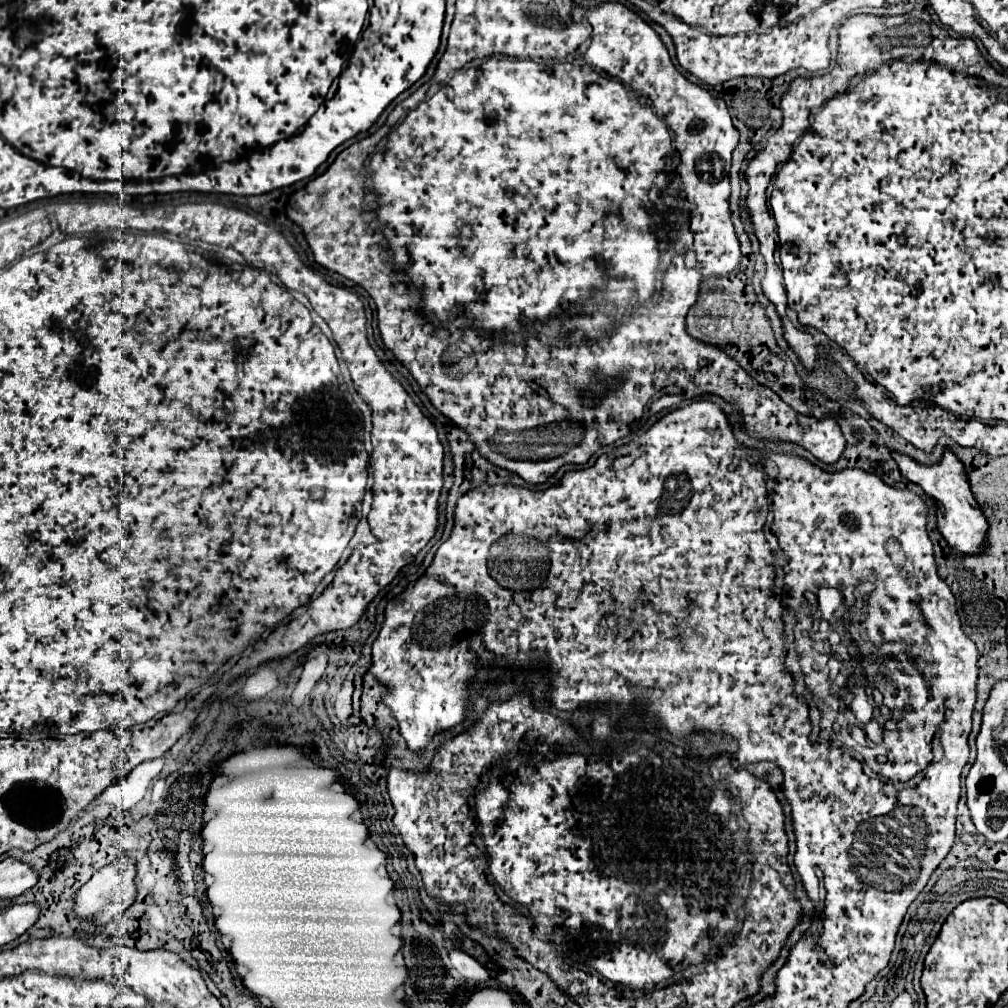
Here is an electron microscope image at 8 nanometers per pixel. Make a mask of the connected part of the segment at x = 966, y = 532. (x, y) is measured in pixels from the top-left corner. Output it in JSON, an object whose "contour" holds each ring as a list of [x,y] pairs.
{"contour":[[[894,452],[892,454],[902,476],[908,478],[912,484],[918,484],[934,502],[938,508],[938,530],[940,534],[946,538],[946,542],[950,544],[950,548],[954,548],[958,554],[982,554],[986,548],[986,532],[988,532],[988,522],[984,512],[978,508],[978,502],[974,500],[968,480],[966,480],[966,472],[962,462],[952,454],[946,452],[942,462],[936,466],[922,466],[916,460]]]}

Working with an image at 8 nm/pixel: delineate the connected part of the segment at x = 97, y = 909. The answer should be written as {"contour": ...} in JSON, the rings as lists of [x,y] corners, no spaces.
{"contour":[[[120,856],[108,866],[94,872],[94,876],[78,890],[76,894],[76,914],[82,918],[90,918],[96,924],[108,924],[112,918],[120,916],[126,908],[136,900],[136,860],[128,856]]]}

